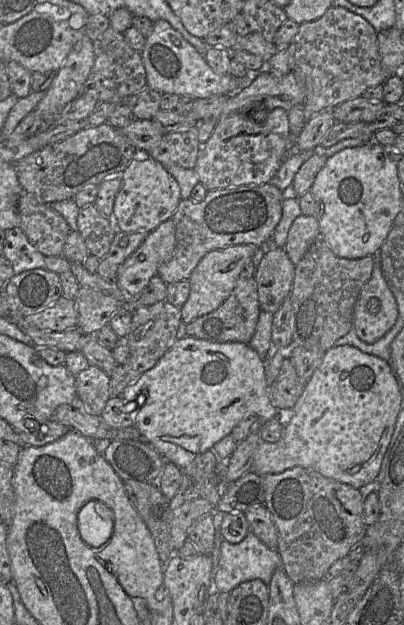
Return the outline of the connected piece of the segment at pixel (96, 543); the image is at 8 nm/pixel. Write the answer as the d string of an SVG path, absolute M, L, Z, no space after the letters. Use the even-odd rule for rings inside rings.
M90 500L78 512L77 527L80 537L88 546L101 547L112 536L113 512L104 503Z

